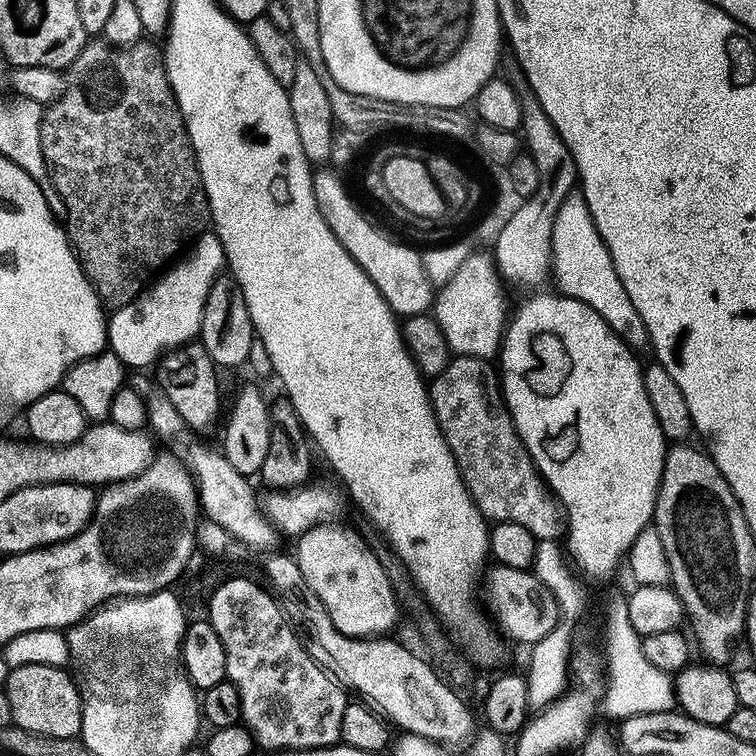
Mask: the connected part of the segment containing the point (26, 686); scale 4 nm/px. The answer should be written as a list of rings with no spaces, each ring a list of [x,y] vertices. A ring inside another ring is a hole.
[[[41,664],[18,666],[9,671],[2,691],[10,698],[13,725],[33,732],[35,736],[64,739],[79,737],[84,709],[82,692],[77,681],[72,681],[64,671],[63,667]]]

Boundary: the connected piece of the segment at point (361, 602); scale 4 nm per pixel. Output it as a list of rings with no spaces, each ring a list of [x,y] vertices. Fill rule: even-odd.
[[[340,522],[319,524],[306,530],[296,541],[294,555],[298,562],[298,570],[302,570],[302,578],[306,586],[322,602],[326,614],[347,636],[362,636],[365,638],[380,638],[396,624],[396,619],[402,616],[402,609],[397,604],[395,592],[390,586],[386,570],[376,557],[375,551],[352,528],[343,528]]]

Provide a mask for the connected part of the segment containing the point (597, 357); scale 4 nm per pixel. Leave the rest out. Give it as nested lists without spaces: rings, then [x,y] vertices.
[[[536,292],[533,296],[526,297],[517,308],[515,305],[504,329],[504,343],[500,345],[498,353],[498,361],[500,360],[498,383],[504,397],[504,404],[508,407],[508,414],[512,417],[512,425],[520,435],[520,441],[524,443],[524,448],[535,465],[535,470],[548,485],[549,492],[556,497],[566,517],[566,540],[568,536],[566,552],[575,571],[588,580],[608,580],[615,574],[620,559],[623,561],[629,555],[638,534],[642,534],[644,528],[653,523],[656,514],[656,495],[660,489],[660,479],[664,469],[666,441],[662,430],[656,425],[654,410],[650,406],[644,389],[644,374],[641,361],[636,361],[639,360],[637,353],[629,348],[625,340],[618,338],[614,330],[610,330],[608,323],[593,308],[569,296],[552,292]]]

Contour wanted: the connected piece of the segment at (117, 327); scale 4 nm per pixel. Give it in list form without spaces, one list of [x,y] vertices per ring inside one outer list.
[[[209,230],[197,238],[171,267],[161,271],[135,300],[115,309],[107,317],[110,351],[129,369],[148,370],[161,356],[193,343],[200,335],[202,310],[210,288],[225,268],[222,242],[215,231]]]

